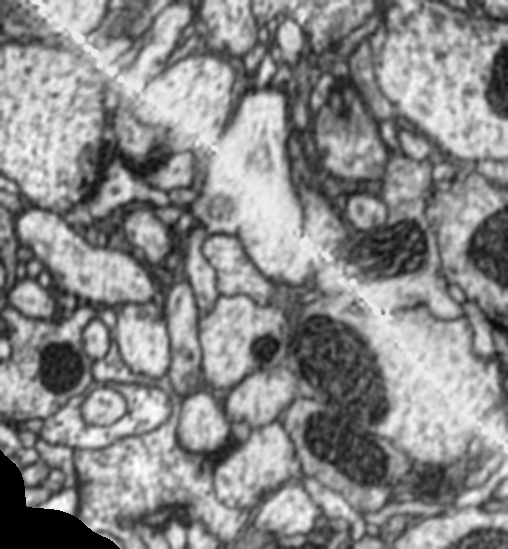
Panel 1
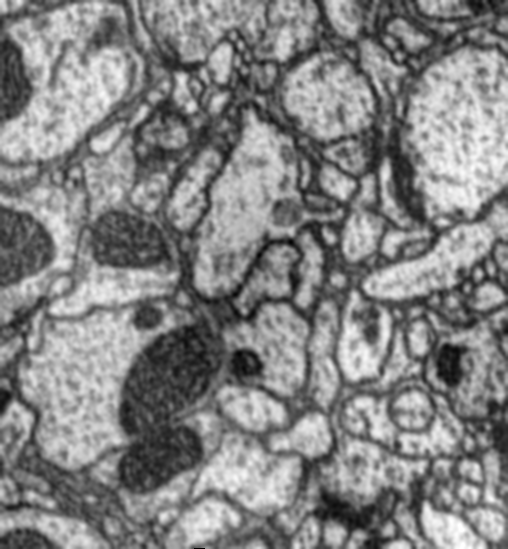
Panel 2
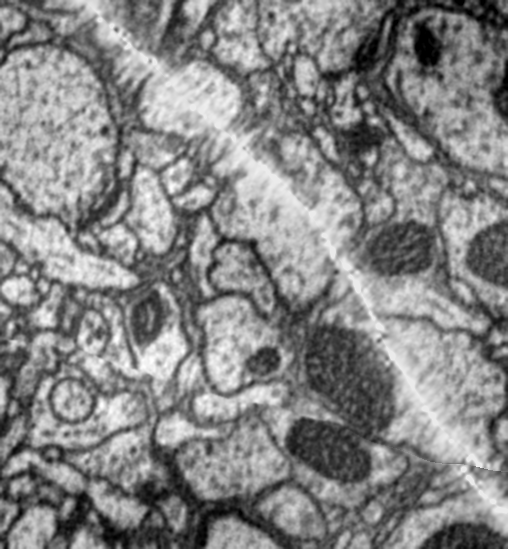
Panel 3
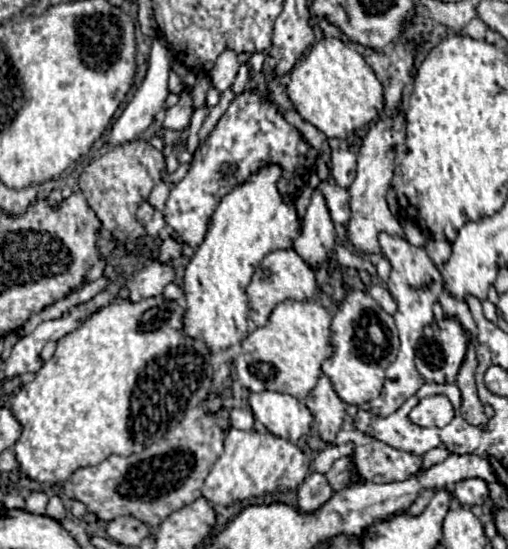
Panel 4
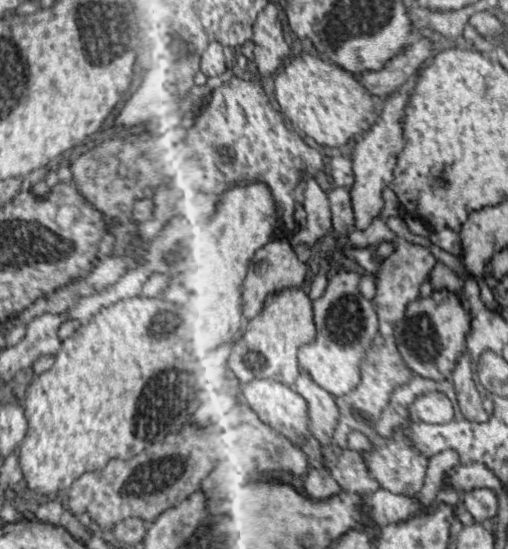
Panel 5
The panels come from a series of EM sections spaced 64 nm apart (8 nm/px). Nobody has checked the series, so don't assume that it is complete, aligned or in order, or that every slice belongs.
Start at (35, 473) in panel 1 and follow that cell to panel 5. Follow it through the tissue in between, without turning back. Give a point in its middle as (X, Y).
(482, 504)

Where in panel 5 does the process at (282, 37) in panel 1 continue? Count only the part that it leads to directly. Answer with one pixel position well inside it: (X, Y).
(211, 64)

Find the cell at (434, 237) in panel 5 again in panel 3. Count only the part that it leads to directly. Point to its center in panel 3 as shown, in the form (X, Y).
(87, 241)

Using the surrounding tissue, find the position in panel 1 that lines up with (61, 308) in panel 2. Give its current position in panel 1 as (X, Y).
(454, 313)

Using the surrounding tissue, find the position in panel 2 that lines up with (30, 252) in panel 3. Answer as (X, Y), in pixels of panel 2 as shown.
(484, 256)

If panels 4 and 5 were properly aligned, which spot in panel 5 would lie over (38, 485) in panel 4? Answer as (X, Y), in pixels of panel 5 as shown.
(45, 496)

